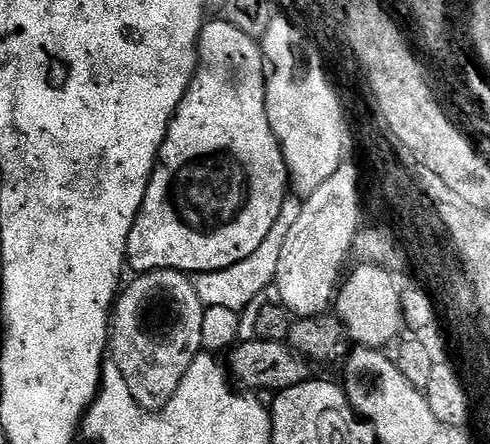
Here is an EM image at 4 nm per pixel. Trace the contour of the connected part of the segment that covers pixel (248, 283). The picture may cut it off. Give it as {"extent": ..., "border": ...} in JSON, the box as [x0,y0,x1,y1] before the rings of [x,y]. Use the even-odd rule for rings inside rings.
{"extent":[192,198,302,313],"border":[[[286,198],[283,202],[283,210],[271,226],[271,234],[263,238],[263,246],[251,254],[251,258],[243,258],[243,262],[235,262],[235,266],[224,268],[218,272],[199,272],[192,277],[195,294],[205,303],[206,308],[211,306],[227,306],[227,310],[235,310],[240,313],[248,304],[254,303],[260,292],[265,292],[274,287],[277,271],[279,270],[279,254],[283,250],[283,242],[287,239],[287,233],[301,213],[302,201],[297,198]]]}

